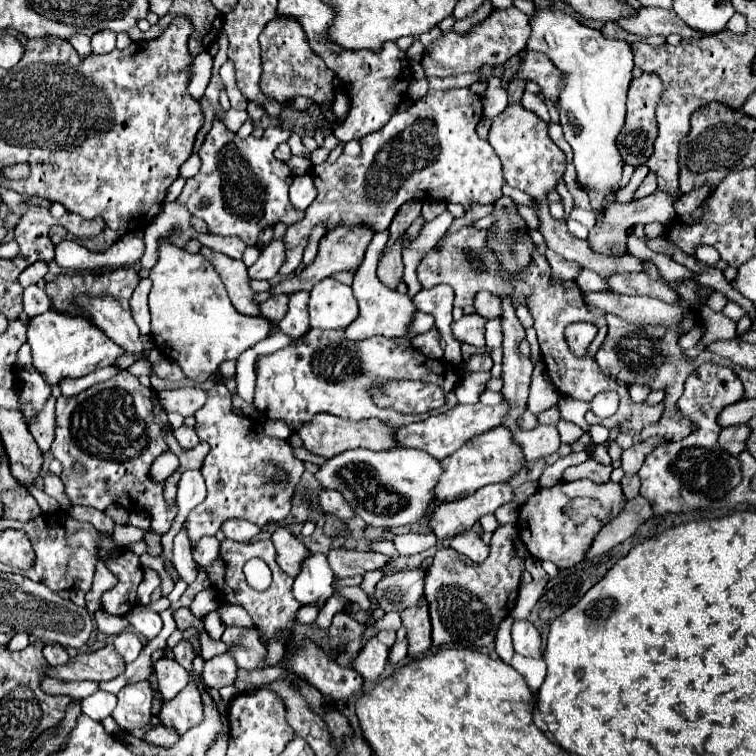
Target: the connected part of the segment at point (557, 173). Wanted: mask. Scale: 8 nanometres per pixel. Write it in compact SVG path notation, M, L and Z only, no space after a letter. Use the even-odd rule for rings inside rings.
M521 102L509 104L499 116L493 118L487 140L503 162L503 174L509 186L515 186L539 200L545 198L547 190L555 190L557 180L565 172L565 154L551 142L547 124L535 112L525 110Z

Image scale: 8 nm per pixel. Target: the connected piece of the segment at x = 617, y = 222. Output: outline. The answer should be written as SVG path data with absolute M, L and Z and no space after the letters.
M655 192L647 198L641 198L637 202L627 202L627 204L609 204L603 210L603 220L597 222L587 236L587 242L593 252L599 254L613 254L613 256L623 256L627 254L627 236L633 226L641 222L669 222L675 216L673 204L677 202L675 196L663 196L663 192Z

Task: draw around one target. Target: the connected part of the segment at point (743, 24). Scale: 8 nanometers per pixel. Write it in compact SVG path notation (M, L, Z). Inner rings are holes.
M737 12L737 14L727 22L727 30L735 32L735 34L743 34L743 32L747 30L747 20L745 20L745 16Z

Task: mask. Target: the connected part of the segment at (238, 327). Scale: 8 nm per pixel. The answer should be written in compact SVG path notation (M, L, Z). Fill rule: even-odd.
M159 242L159 260L151 268L153 288L149 292L151 334L161 354L177 362L183 374L195 382L205 382L225 360L235 360L247 348L267 338L275 322L239 314L219 280L211 262L201 254L189 254L173 244Z

